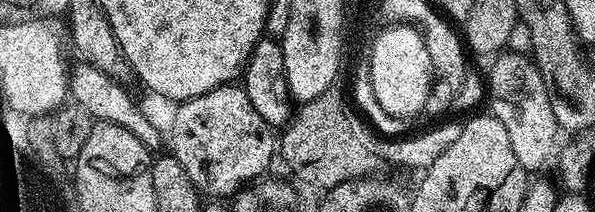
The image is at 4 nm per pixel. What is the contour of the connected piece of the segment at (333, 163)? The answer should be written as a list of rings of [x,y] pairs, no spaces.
[[[333,87],[303,102],[283,126],[278,137],[278,153],[281,158],[284,156],[289,171],[293,173],[291,176],[301,186],[313,185],[319,191],[327,191],[351,177],[362,177],[369,172],[366,129],[363,124],[352,122],[352,113],[354,109],[345,90],[343,93],[339,87]]]

